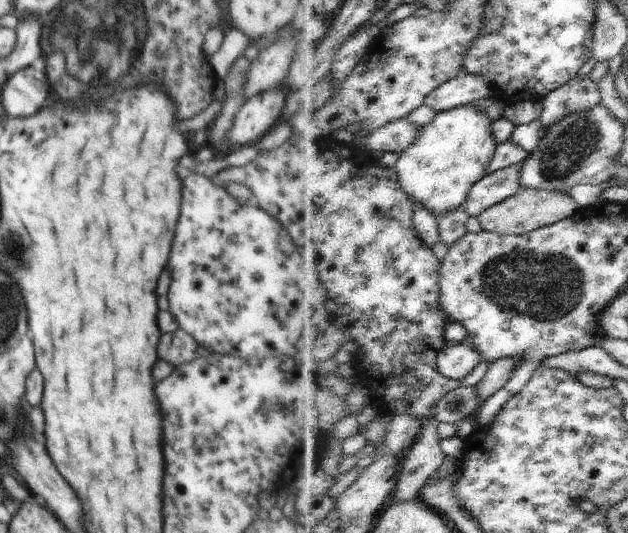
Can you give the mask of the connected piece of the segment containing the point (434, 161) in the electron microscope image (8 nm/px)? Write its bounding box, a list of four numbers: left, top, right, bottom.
[396,105,497,221]

